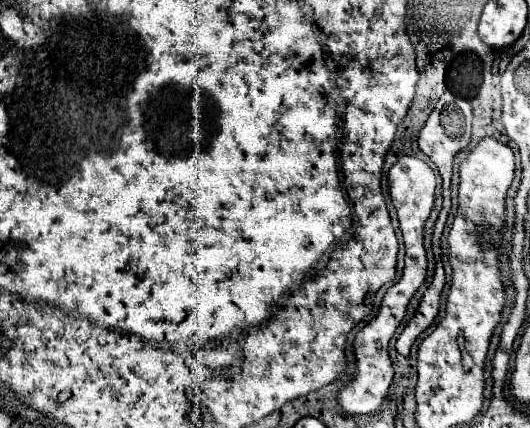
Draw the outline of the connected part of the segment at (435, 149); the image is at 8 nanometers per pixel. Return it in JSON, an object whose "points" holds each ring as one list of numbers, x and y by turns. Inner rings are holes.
{"points":[[446,90,440,96,436,108,428,116,424,128,420,130,420,136,418,136,420,150,436,164,442,178,452,176,452,160,462,148,468,146,470,130,472,130,472,106,470,106,470,102,466,98,462,98,462,96,456,96,456,94]]}

